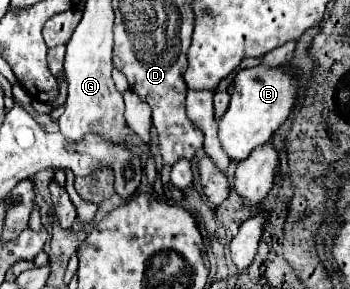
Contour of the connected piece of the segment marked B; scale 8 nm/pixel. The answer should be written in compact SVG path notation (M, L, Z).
M257 65L253 69L239 71L233 79L233 95L229 109L219 119L219 143L221 149L229 155L229 159L243 161L255 147L265 145L279 129L279 125L289 117L295 93L297 85L287 69L267 69L263 65Z

